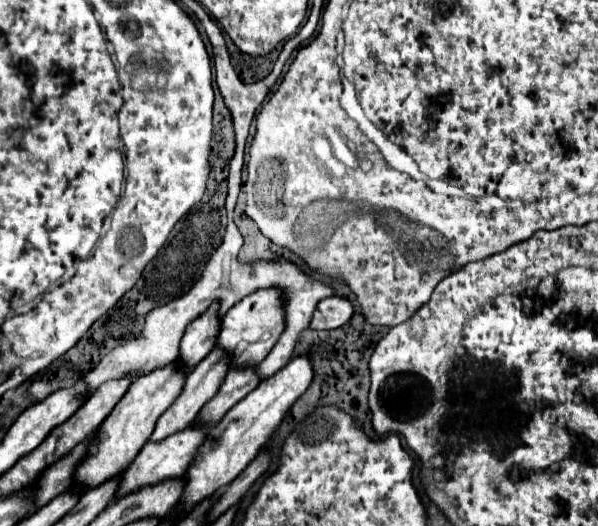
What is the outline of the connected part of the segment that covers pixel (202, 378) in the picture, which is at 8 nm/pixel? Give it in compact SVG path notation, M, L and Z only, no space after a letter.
M214 348L210 352L210 356L206 356L206 360L202 360L202 364L198 364L198 368L194 368L194 372L190 376L186 376L186 384L182 388L182 394L158 418L156 428L150 436L150 442L160 442L160 440L164 440L176 432L182 432L184 428L190 426L190 420L194 420L194 416L198 414L198 408L202 408L202 404L206 400L210 400L210 396L214 396L214 392L218 392L218 384L222 384L222 368L226 368L226 356L222 356L222 352L218 352L218 348Z

